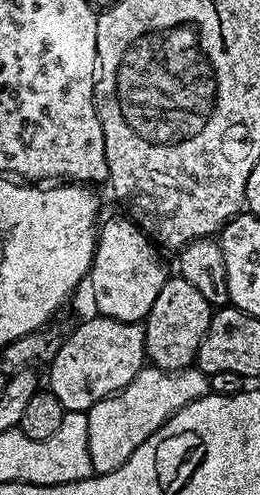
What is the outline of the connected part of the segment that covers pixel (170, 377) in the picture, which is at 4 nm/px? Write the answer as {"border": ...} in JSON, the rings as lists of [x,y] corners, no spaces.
{"border":[[[156,367],[141,369],[127,387],[87,410],[87,451],[91,451],[94,474],[110,473],[115,467],[123,467],[123,463],[131,459],[131,451],[135,451],[143,439],[151,439],[151,435],[155,435],[175,411],[208,393],[209,374],[196,367],[176,371]]]}

